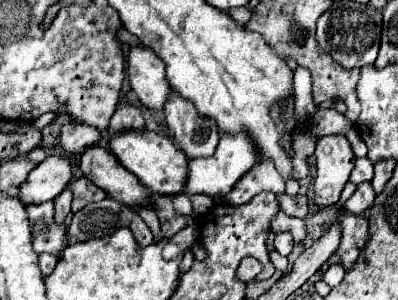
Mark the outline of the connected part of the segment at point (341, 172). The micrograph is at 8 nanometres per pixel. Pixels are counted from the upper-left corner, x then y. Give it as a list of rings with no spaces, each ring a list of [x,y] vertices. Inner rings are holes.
[[[341,134],[323,136],[315,148],[317,176],[315,176],[315,204],[335,206],[349,180],[355,164],[351,144]]]

